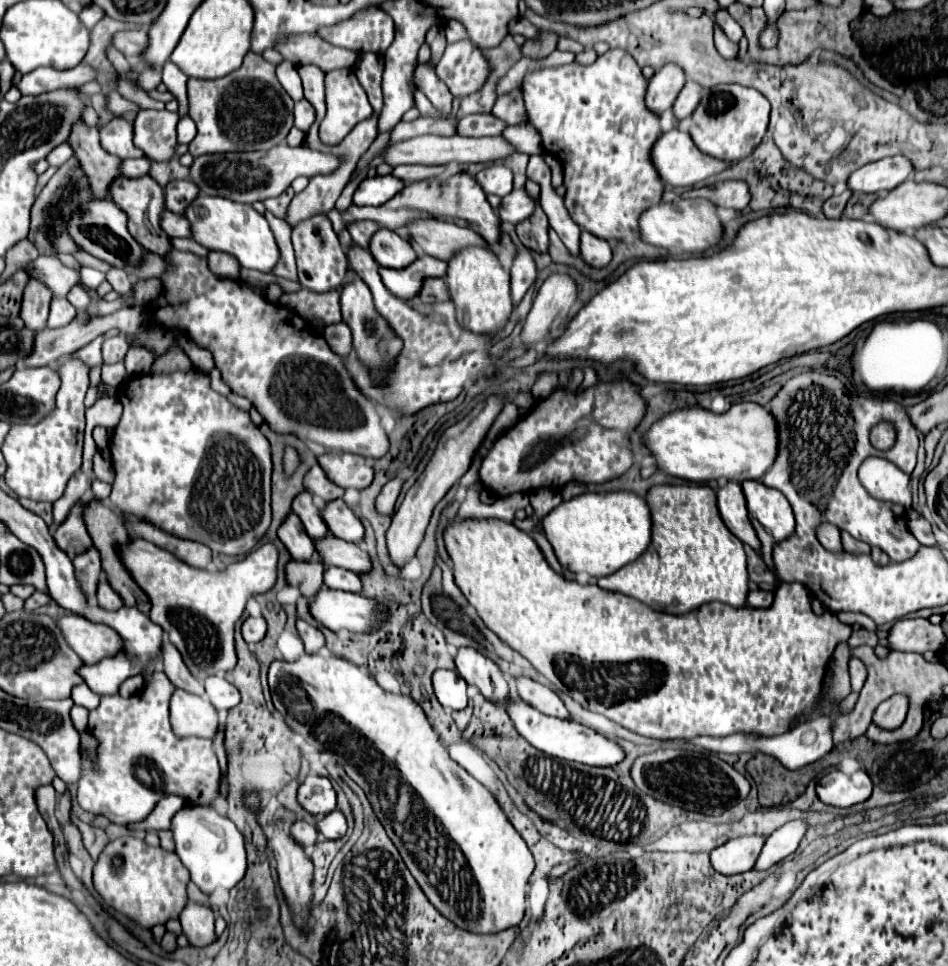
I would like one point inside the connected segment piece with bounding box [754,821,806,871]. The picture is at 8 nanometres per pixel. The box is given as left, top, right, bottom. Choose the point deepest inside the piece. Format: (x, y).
(783, 842)

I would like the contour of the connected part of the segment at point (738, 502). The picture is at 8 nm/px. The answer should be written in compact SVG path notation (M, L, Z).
M730 481L726 487L718 489L718 509L720 509L722 521L726 523L726 527L742 543L748 543L760 555L760 539L756 537L756 531L750 525L748 511L746 511L746 499L744 499L740 483Z

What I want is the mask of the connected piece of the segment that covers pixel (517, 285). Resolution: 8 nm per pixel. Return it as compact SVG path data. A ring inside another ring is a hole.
M504 225L508 231L510 231L510 235L512 235L512 239L514 239L514 243L516 243L516 247L518 247L518 255L516 255L516 259L514 259L514 263L512 263L512 269L510 269L510 295L512 295L512 301L514 301L514 307L522 301L522 297L526 295L526 291L530 289L530 285L536 281L536 275L538 275L538 271L536 271L536 265L534 265L534 259L532 259L532 255L528 253L528 249L518 241L518 237L516 237L516 233L514 233L514 225Z

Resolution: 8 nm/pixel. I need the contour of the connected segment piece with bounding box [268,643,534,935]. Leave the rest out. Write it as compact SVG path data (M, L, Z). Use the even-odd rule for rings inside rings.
M326 643L316 654L319 655L306 653L294 663L274 661L270 665L268 683L272 701L286 725L318 751L332 753L348 777L364 789L376 817L400 851L402 861L442 917L478 935L516 927L526 911L526 883L534 871L534 857L498 801L480 781L448 757L446 747L416 701L384 691L368 671L360 669L366 659L360 655L334 657Z

